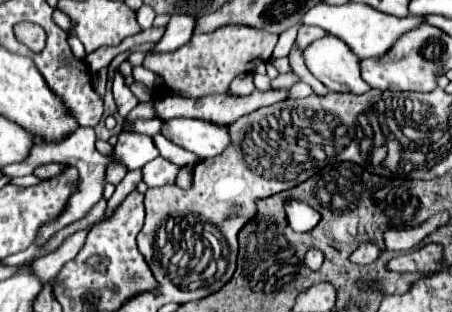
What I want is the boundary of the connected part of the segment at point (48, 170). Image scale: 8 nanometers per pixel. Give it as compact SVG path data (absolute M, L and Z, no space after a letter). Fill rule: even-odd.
M44 163L34 169L34 175L40 179L50 179L50 177L56 177L64 167L66 165L62 165L62 163Z

